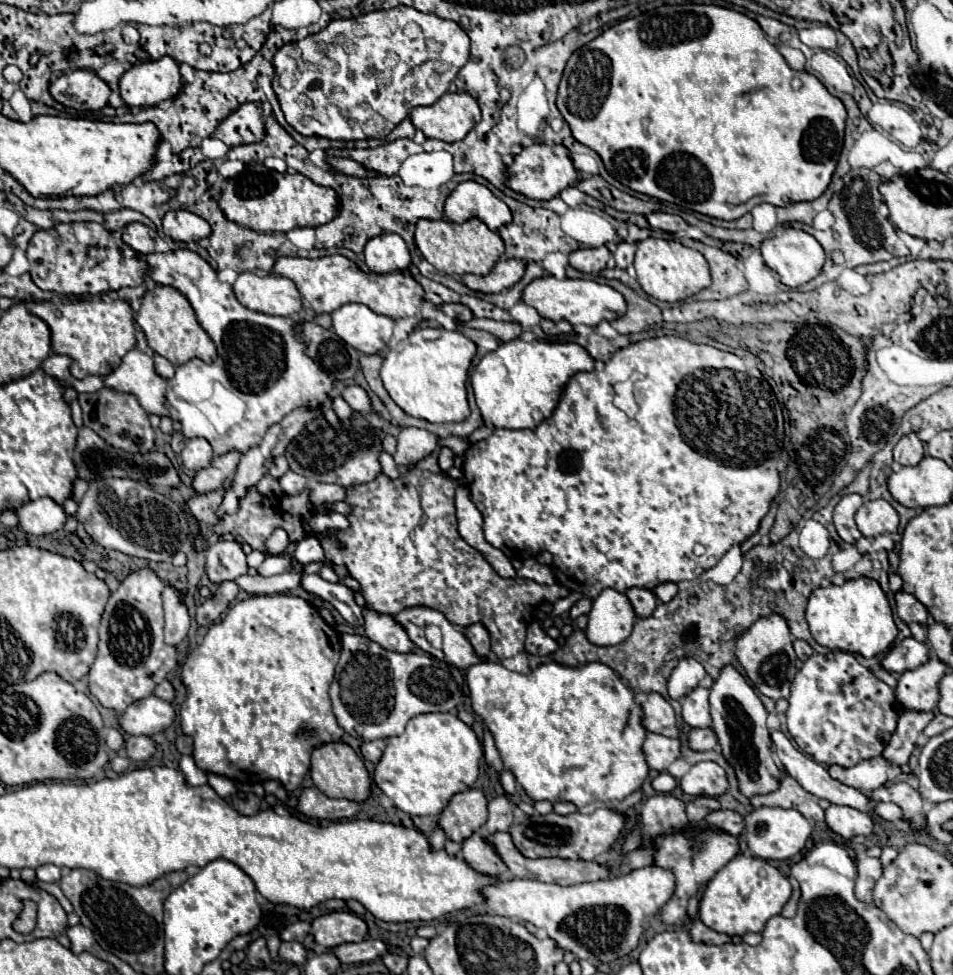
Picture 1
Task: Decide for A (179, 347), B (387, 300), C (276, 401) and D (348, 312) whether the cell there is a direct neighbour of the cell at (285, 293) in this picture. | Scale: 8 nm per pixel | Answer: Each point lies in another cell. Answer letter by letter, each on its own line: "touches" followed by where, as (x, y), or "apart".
A: apart
B: touches (294, 284)
C: touches (257, 310)
D: apart

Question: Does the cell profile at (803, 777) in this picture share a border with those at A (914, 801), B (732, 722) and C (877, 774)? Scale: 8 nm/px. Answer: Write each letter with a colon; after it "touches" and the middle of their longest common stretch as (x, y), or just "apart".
A: touches (870, 797)
B: touches (770, 739)
C: touches (843, 782)

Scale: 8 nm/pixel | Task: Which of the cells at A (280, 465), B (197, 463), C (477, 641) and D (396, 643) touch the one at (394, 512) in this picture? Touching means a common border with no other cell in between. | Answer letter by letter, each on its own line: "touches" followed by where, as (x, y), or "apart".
A: apart
B: apart
C: touches (486, 630)
D: touches (379, 612)

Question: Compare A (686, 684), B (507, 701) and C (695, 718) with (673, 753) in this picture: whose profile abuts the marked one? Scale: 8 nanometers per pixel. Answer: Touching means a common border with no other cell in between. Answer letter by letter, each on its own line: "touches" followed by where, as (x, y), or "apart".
A: apart
B: touches (644, 753)
C: apart

